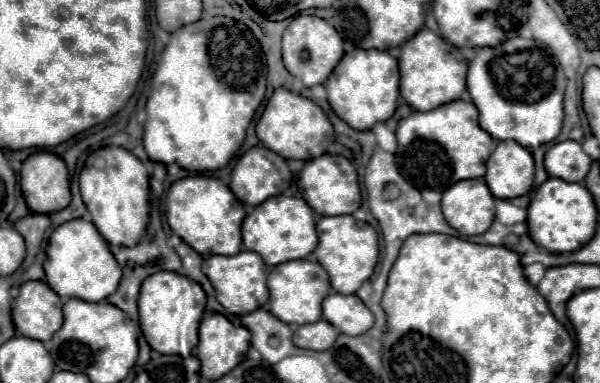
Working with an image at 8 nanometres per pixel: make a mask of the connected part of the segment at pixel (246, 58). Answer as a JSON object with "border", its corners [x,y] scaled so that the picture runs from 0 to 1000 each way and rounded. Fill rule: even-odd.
{"border":[[[340,42],[320,68],[303,68],[287,89],[253,198],[253,230],[243,272],[247,308],[240,324],[240,392],[247,413],[270,428],[293,423],[317,449],[353,449],[373,439],[403,381],[410,334],[440,256],[440,235],[440,136],[407,63],[373,42]]]}

